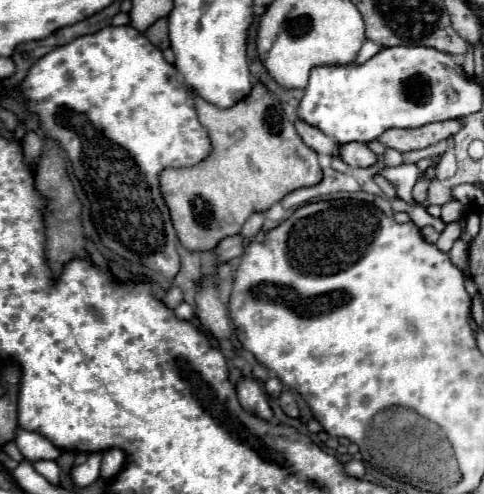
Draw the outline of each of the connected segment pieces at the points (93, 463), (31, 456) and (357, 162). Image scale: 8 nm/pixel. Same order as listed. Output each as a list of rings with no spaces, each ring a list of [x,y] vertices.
[[[92,453],[82,465],[74,465],[70,477],[100,477],[100,453]]]
[[[16,429],[16,445],[20,449],[20,453],[24,455],[24,459],[28,459],[30,463],[34,461],[46,461],[46,459],[56,459],[58,457],[58,449],[46,441],[46,437],[38,435],[38,433],[30,433],[26,429]]]
[[[346,143],[340,145],[340,159],[350,167],[370,167],[376,163],[378,155],[372,153],[366,143]]]

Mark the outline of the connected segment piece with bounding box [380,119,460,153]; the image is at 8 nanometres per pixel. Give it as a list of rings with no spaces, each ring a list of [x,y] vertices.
[[[458,119],[428,123],[424,127],[414,127],[414,129],[388,129],[380,135],[380,143],[404,153],[404,151],[412,151],[412,149],[430,147],[430,145],[446,139],[448,135],[454,135],[458,129],[460,129]]]

